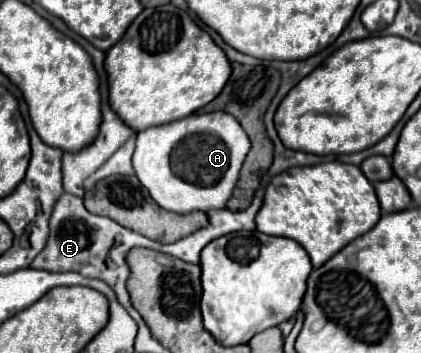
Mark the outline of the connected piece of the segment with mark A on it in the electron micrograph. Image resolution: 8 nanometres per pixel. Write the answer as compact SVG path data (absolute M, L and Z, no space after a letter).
M214 111L140 131L132 163L136 177L160 207L182 215L192 211L206 213L210 209L226 209L248 151L250 139L242 125L232 115Z

